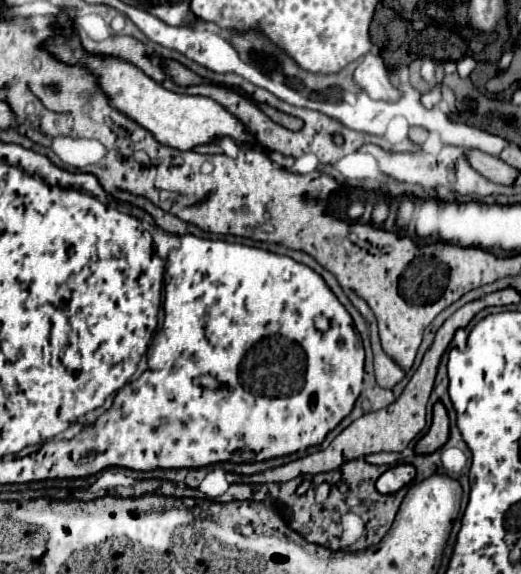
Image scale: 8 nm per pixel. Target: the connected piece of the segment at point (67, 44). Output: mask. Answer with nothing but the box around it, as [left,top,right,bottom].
[47,34,257,150]

